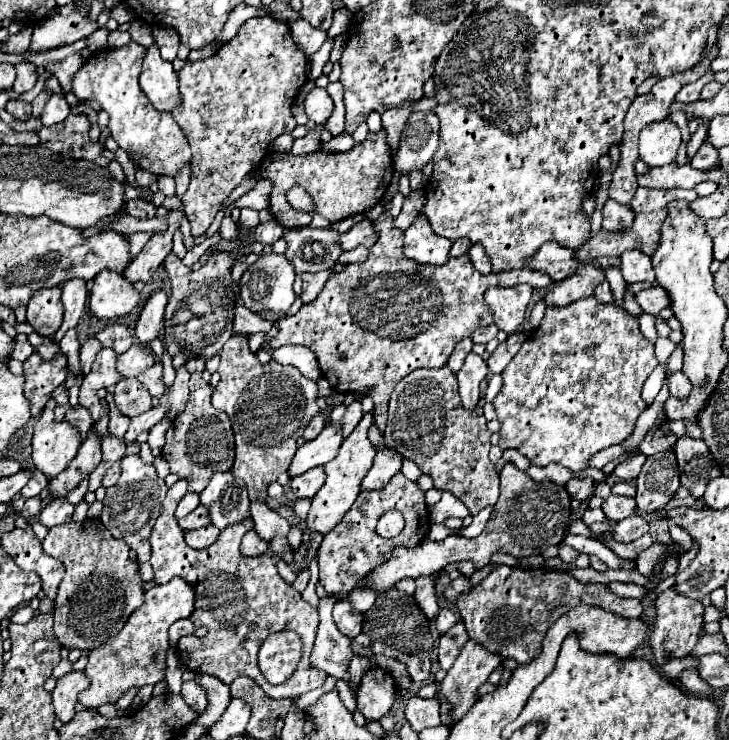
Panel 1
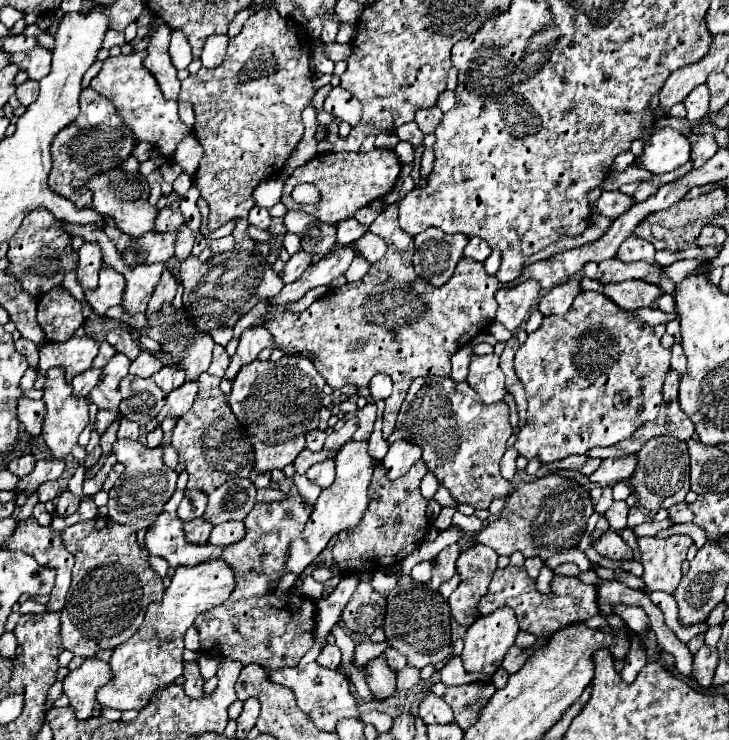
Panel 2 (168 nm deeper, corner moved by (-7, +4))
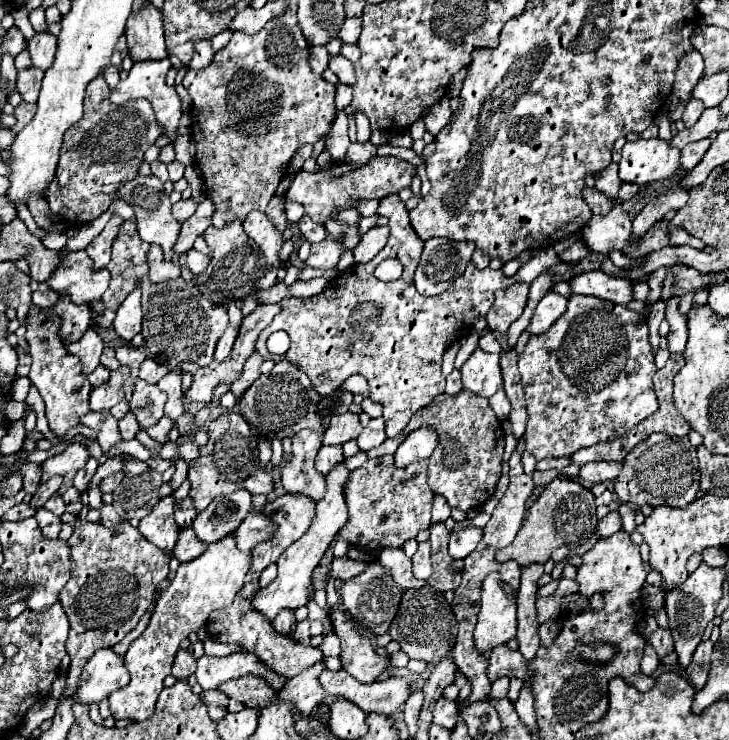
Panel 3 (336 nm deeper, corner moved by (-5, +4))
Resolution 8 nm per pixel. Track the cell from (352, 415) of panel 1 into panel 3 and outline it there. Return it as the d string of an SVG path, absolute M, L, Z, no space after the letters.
M374 418L374 420L370 420L370 424L362 430L362 434L358 436L358 446L360 446L360 450L368 452L368 450L380 446L386 438L388 438L388 436L386 436L384 418Z

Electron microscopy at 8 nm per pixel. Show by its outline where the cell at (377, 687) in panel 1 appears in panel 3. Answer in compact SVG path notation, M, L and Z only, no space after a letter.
M332 608L330 610L330 624L332 624L332 632L340 638L340 646L342 646L342 652L340 652L340 662L342 662L342 668L352 674L358 682L362 684L372 684L388 666L388 658L384 656L378 656L374 646L372 646L372 640L368 634L362 634L362 630L356 626L356 622L352 622L346 612L342 612L340 608Z

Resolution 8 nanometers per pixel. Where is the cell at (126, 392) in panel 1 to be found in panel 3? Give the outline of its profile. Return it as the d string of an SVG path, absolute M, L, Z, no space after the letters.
M128 378L124 382L126 400L130 402L130 412L136 414L140 428L154 426L164 416L164 392L158 390L156 384L148 384L142 378Z

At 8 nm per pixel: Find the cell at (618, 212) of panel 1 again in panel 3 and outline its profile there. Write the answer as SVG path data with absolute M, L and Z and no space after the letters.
M584 186L584 202L590 206L590 210L594 214L602 214L602 216L608 214L612 210L612 204L614 204L608 196L604 196L602 192L592 190L588 186Z

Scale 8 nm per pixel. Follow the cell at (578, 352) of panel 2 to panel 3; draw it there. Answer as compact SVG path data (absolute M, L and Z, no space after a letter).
M570 296L568 298L568 310L564 312L564 316L560 316L560 320L556 320L556 324L552 324L552 328L548 328L544 334L530 336L524 352L518 358L518 368L520 368L520 374L522 374L522 386L524 386L526 410L528 410L526 450L530 454L534 454L538 460L548 458L548 456L556 456L556 458L558 456L572 456L580 448L588 448L588 446L594 446L598 442L614 440L614 438L628 432L630 428L634 428L636 424L640 424L644 418L648 418L650 414L654 414L658 410L658 400L656 400L656 394L654 394L654 388L652 388L652 376L656 374L656 366L654 366L652 348L650 348L650 342L648 342L646 320L640 318L638 312L628 310L626 306L620 306L620 304L612 304L608 300L600 300L600 298L592 298L592 296Z

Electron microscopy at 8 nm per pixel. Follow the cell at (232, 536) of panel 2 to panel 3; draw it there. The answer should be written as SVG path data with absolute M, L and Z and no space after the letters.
M250 512L244 518L244 522L240 524L240 528L236 530L236 544L238 544L240 550L248 552L256 544L260 544L264 540L270 540L274 532L276 532L276 524L272 524L270 516Z

